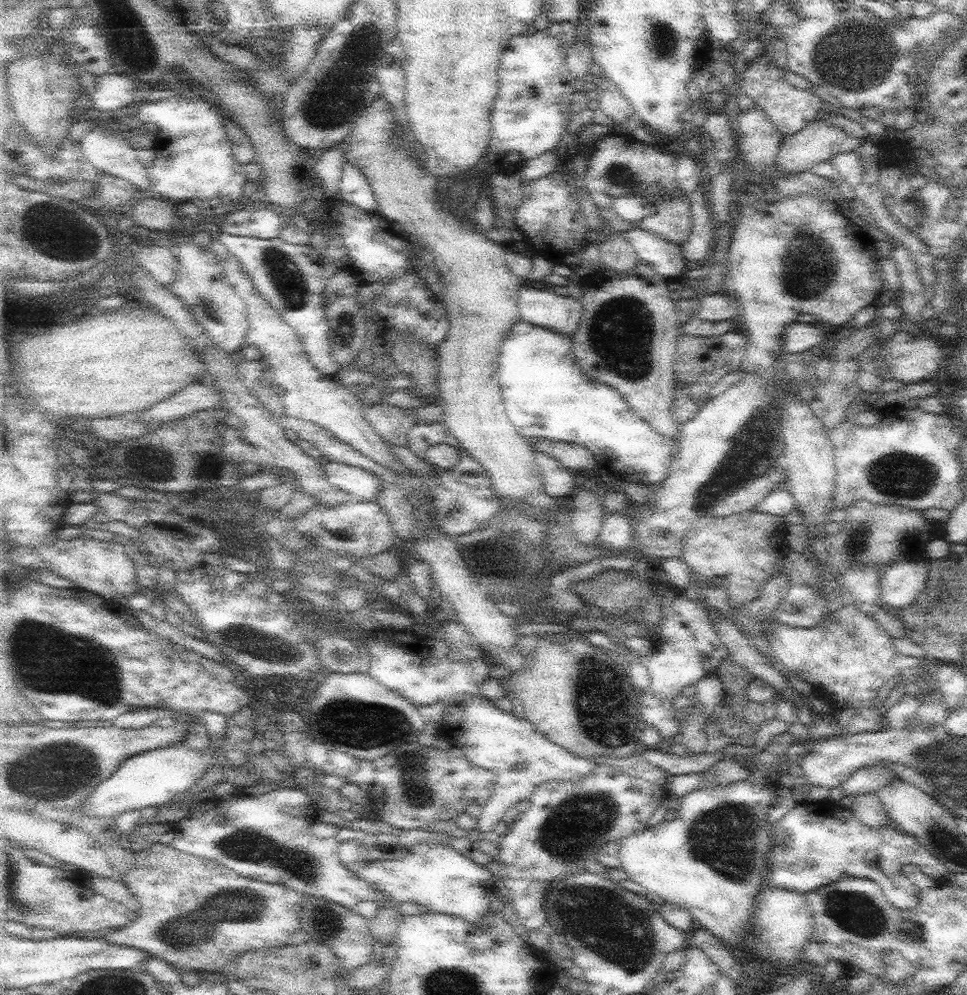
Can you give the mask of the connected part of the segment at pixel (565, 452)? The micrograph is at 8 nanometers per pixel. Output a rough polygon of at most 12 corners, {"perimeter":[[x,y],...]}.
{"perimeter":[[540,437],[531,444],[570,470],[598,463],[588,448],[575,442]]}

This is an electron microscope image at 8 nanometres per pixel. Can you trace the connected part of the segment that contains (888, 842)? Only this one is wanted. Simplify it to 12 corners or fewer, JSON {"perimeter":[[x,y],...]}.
{"perimeter":[[830,798],[771,828],[767,886],[808,893],[875,880],[916,909],[901,868],[949,873],[893,824],[872,830]]}

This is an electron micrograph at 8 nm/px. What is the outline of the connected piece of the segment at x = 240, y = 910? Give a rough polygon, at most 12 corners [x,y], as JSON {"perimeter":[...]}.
{"perimeter":[[160,841],[106,935],[218,977],[282,948],[303,895]]}

